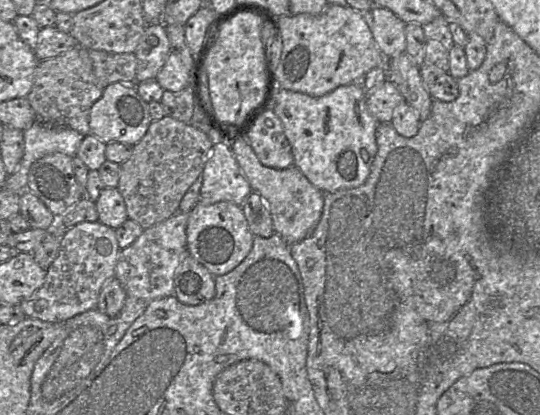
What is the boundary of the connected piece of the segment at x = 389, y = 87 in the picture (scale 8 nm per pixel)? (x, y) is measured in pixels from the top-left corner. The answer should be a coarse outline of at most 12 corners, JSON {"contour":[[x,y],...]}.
{"contour":[[389,79],[366,90],[367,108],[378,122],[391,122],[404,100]]}

